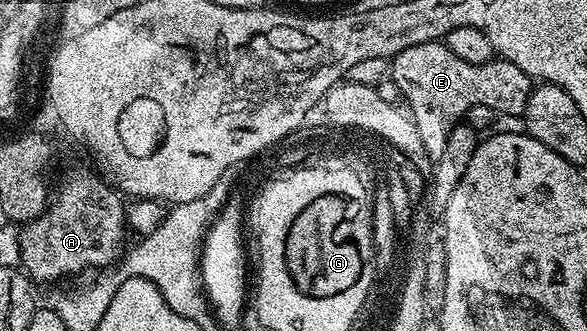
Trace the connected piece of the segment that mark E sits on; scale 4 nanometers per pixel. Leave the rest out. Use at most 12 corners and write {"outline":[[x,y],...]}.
{"outline":[[443,40],[391,58],[429,162],[472,107],[519,118],[534,88],[503,59]]}

